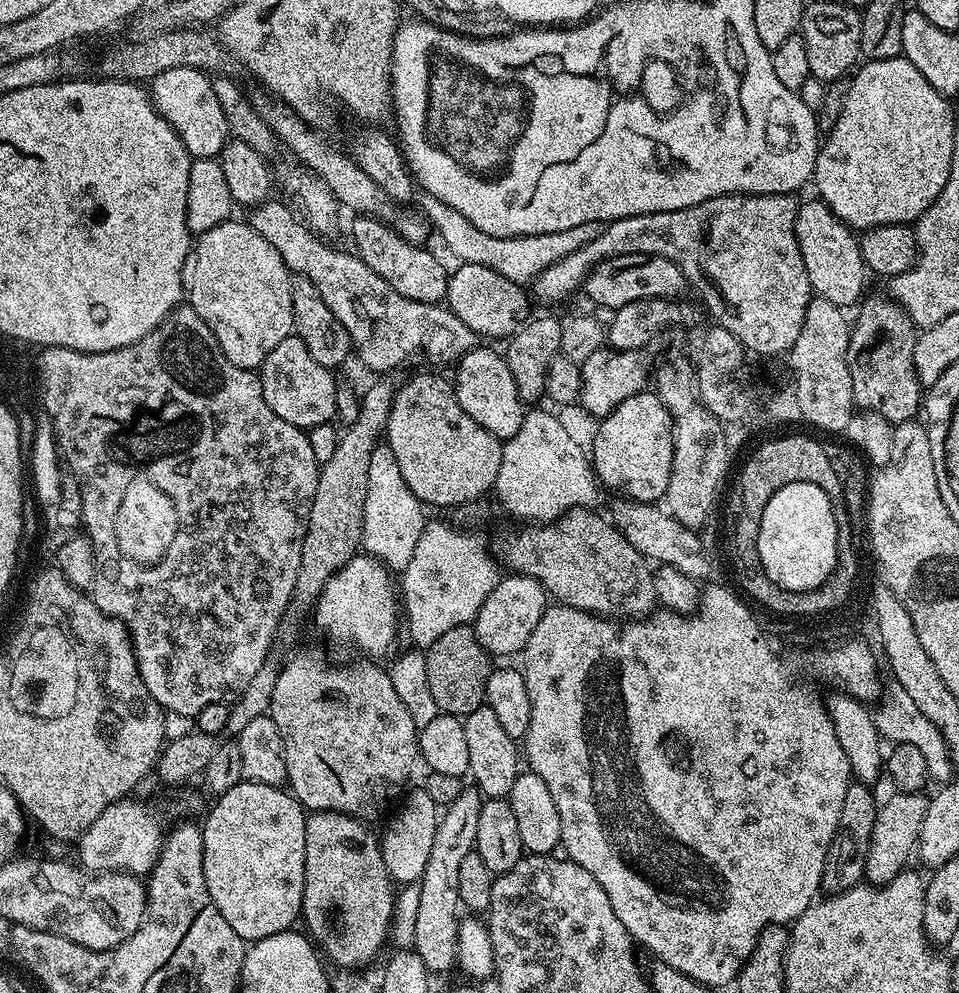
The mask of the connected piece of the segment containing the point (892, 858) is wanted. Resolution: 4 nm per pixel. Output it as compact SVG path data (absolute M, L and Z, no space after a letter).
M896 792L888 801L881 803L876 810L876 821L870 834L870 850L866 854L866 866L864 867L864 880L877 886L885 884L887 880L894 879L899 872L909 867L908 859L913 859L914 849L920 843L920 831L922 822L926 818L929 797L924 792Z

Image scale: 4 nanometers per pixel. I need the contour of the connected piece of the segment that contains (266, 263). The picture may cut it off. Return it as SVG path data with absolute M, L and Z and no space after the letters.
M233 218L214 226L214 230L199 233L190 256L190 283L186 296L198 318L202 318L202 322L210 326L214 338L218 338L222 354L226 354L234 366L256 370L264 363L270 350L282 342L282 338L293 335L294 302L290 302L292 277L286 262L282 262L282 254L278 254L278 250L274 250L274 246L270 246L258 230L251 228L243 219Z

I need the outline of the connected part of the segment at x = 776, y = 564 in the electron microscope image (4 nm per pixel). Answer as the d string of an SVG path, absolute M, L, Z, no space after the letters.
M790 482L790 486L782 486L782 490L778 490L778 494L774 494L774 498L770 498L770 502L766 502L766 510L762 510L759 521L758 558L762 562L765 574L767 574L774 583L790 591L809 591L811 588L819 588L828 581L832 573L836 570L836 560L839 558L838 546L836 545L838 524L834 518L834 510L832 509L830 498L821 488L814 486L810 482Z

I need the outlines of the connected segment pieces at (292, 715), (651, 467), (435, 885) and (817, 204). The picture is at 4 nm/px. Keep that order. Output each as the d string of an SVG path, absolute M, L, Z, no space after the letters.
M300 652L296 657L285 659L283 668L278 674L274 685L270 715L274 726L278 726L278 734L282 734L282 746L286 758L286 781L296 800L303 804L309 813L341 812L347 816L354 816L361 822L372 822L379 812L389 811L391 800L399 801L405 791L404 783L412 772L412 767L418 764L418 729L406 710L406 705L398 698L397 691L391 681L389 673L380 669L376 662L360 662L364 664L328 664L328 660L320 652Z
M645 390L626 398L611 412L603 417L596 428L596 437L590 444L590 463L599 483L621 497L636 500L640 504L651 504L665 499L672 469L672 413L662 403L655 391Z
M468 786L460 791L458 798L454 798L452 804L443 809L442 815L439 817L437 832L434 834L429 861L426 862L425 872L421 874L418 881L421 893L419 895L418 918L415 923L413 945L414 951L422 958L422 962L426 962L428 971L432 974L448 972L451 968L455 969L457 967L456 935L460 929L462 916L462 905L458 898L458 869L462 858L466 858L466 854L470 854L475 849L481 803L481 793L475 787Z
M811 198L799 205L796 210L796 221L794 222L794 234L798 238L798 250L802 250L802 262L806 266L806 274L808 281L812 287L813 293L822 298L826 298L826 302L834 302L834 306L848 310L850 306L859 305L864 292L864 276L866 277L866 269L864 259L860 253L860 241L857 233L848 225L835 216L830 210L830 206L826 206L823 200L819 198Z

